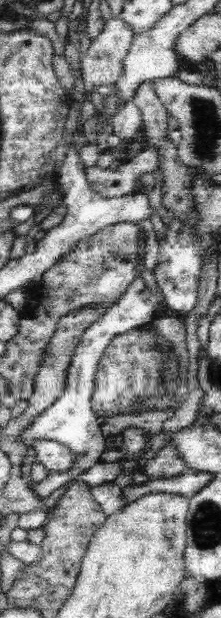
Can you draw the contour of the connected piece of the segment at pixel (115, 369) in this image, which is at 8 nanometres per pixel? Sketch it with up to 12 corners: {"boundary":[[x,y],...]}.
{"boundary":[[151,323],[111,338],[97,364],[100,423],[161,394]]}

